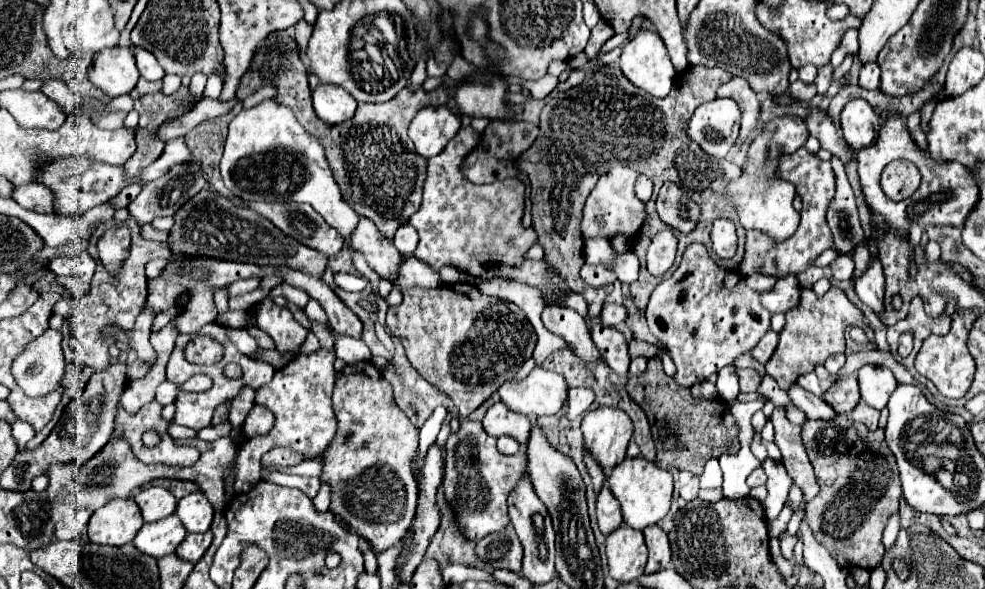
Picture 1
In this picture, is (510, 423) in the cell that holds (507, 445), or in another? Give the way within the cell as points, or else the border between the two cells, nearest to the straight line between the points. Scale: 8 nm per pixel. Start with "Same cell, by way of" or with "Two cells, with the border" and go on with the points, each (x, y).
Two cells, with the border (498, 438), (503, 437), (503, 435), (513, 436), (524, 448)

